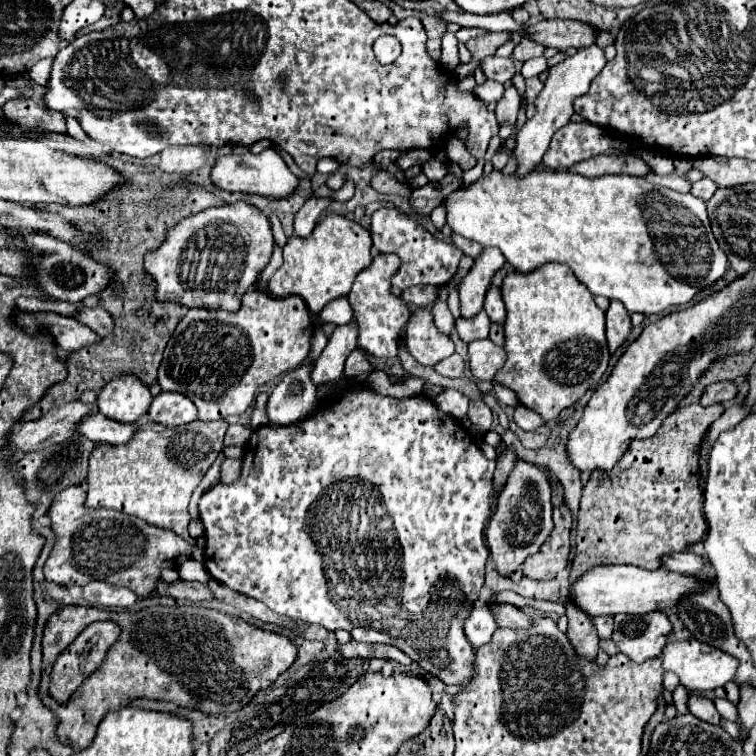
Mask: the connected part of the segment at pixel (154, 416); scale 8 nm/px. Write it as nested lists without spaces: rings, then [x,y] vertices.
[[[161,391],[157,397],[153,397],[153,403],[151,403],[147,415],[155,423],[163,423],[167,427],[177,427],[177,425],[195,421],[197,407],[185,395]]]

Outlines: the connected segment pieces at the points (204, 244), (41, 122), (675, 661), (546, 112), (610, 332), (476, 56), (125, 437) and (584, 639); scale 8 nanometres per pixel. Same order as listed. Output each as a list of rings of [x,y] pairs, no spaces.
[[[237,201],[231,205],[205,209],[175,225],[169,231],[165,243],[157,251],[151,251],[145,255],[145,271],[157,281],[159,301],[177,301],[185,307],[237,311],[241,305],[241,297],[259,279],[261,271],[269,263],[273,245],[275,245],[275,239],[273,239],[271,223],[267,215],[247,201]]]
[[[11,99],[3,105],[5,117],[11,119],[13,123],[17,123],[19,127],[39,127],[39,129],[47,129],[53,133],[67,133],[67,125],[65,125],[65,117],[59,115],[57,111],[51,111],[45,107],[43,99]]]
[[[687,639],[687,641],[669,641],[667,647],[663,647],[661,653],[661,661],[665,671],[673,671],[679,677],[679,683],[687,689],[687,691],[695,691],[695,693],[703,693],[703,691],[713,691],[717,687],[723,687],[727,681],[731,681],[735,677],[737,671],[737,659],[707,645],[701,643],[697,639]]]
[[[591,45],[591,47],[579,49],[573,57],[567,57],[563,63],[557,63],[555,67],[549,69],[549,79],[545,81],[545,89],[539,93],[539,97],[535,101],[537,113],[535,113],[535,117],[527,119],[523,129],[517,133],[517,145],[515,145],[513,155],[519,159],[519,167],[515,173],[525,175],[527,171],[533,171],[541,163],[553,133],[571,121],[571,115],[575,113],[573,101],[589,89],[589,83],[603,69],[605,63],[607,63],[607,59],[605,59],[603,49],[597,45]]]
[[[611,301],[609,309],[607,309],[607,345],[609,351],[615,353],[623,341],[629,337],[631,333],[631,319],[627,309],[623,307],[623,303],[619,301]]]
[[[489,33],[485,37],[469,39],[467,47],[469,47],[471,55],[473,55],[471,63],[479,63],[479,59],[483,59],[487,55],[493,55],[497,51],[497,47],[507,43],[507,41],[509,41],[509,33]]]
[[[95,411],[81,421],[77,433],[83,437],[89,437],[93,441],[99,441],[99,443],[119,445],[119,443],[127,443],[135,435],[137,427],[139,427],[139,423],[131,423],[131,425],[119,423],[115,419],[107,419],[99,411]]]
[[[567,603],[565,605],[565,615],[569,619],[569,629],[567,629],[567,639],[573,645],[573,649],[577,651],[579,657],[587,659],[587,661],[595,661],[597,651],[599,651],[599,637],[597,631],[591,623],[591,619],[579,611],[575,605]]]

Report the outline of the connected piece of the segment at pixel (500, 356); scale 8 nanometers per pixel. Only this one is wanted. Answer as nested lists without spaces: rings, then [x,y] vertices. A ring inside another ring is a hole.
[[[491,341],[469,343],[469,365],[471,373],[479,381],[493,381],[495,373],[505,363],[505,349]]]

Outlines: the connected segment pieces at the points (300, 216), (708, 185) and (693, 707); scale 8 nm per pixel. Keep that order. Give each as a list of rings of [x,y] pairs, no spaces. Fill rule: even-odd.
[[[323,197],[323,199],[307,199],[305,205],[295,213],[295,235],[297,237],[309,237],[313,227],[317,225],[317,219],[321,215],[321,211],[329,205],[329,199]]]
[[[701,179],[701,181],[697,181],[695,185],[693,185],[693,189],[691,189],[691,193],[695,195],[695,197],[701,197],[703,201],[709,201],[711,199],[711,195],[715,193],[715,189],[717,189],[717,185],[711,181],[711,179]]]
[[[691,693],[689,699],[687,699],[687,709],[689,709],[689,713],[693,713],[695,717],[699,717],[707,723],[715,723],[715,725],[721,723],[721,715],[717,713],[717,709],[715,709],[715,705],[709,697]]]

